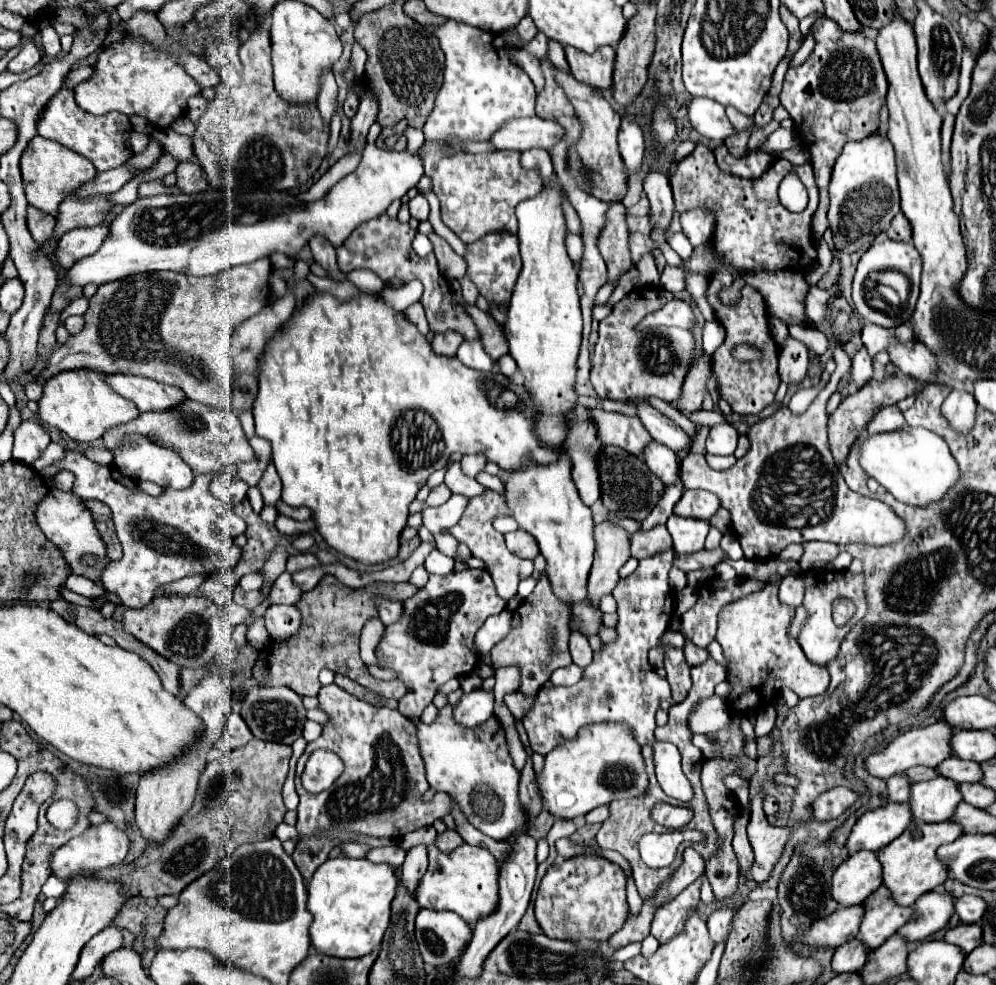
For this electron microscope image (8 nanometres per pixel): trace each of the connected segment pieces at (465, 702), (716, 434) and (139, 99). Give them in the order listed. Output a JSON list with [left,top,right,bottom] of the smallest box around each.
[[453,690,493,728],[707,422,737,454],[75,36,201,128]]

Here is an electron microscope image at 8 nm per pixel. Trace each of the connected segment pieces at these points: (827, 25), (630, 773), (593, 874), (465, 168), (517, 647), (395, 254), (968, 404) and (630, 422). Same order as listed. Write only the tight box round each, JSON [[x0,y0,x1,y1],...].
[[779,18,887,240],[537,724,647,820],[535,854,629,940],[421,142,543,244],[491,574,571,698],[337,212,479,340],[943,386,977,432],[589,408,651,454]]

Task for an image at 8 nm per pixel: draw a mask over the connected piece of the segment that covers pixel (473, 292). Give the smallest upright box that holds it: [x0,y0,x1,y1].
[459,274,477,304]

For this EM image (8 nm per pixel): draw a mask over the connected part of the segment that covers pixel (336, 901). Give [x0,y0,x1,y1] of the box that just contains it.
[307,858,397,958]

